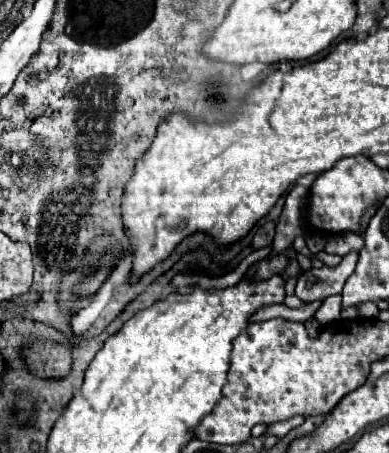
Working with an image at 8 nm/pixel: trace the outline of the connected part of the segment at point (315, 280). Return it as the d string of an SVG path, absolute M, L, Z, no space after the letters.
M357 252L347 254L339 266L329 268L311 268L303 272L297 278L295 286L295 296L303 302L315 302L315 300L325 300L333 294L339 294L343 290L345 280L351 276L357 264Z

